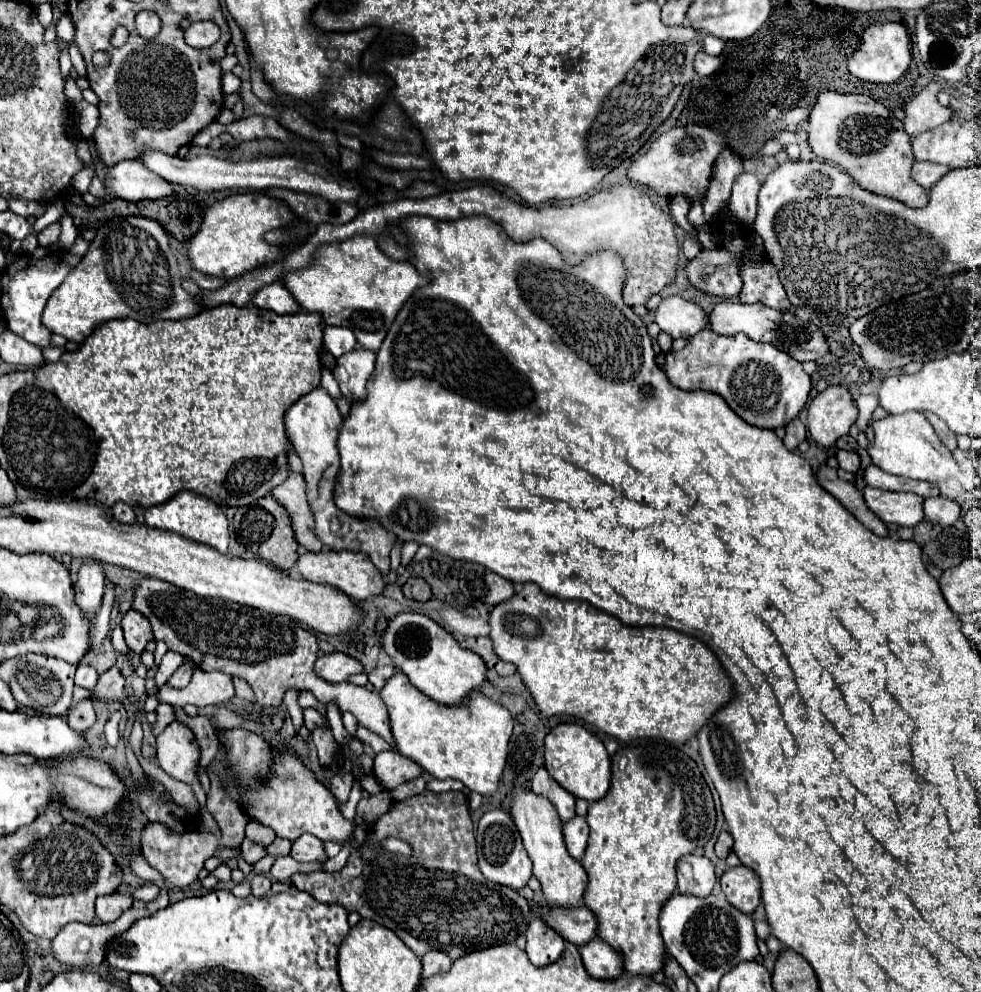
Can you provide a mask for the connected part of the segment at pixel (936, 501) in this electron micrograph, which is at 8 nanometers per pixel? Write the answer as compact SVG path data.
M932 497L924 501L926 519L938 525L954 525L960 517L960 505L946 497Z

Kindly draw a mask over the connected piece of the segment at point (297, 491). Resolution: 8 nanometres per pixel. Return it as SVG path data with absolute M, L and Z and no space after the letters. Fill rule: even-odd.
M290 473L288 481L278 485L272 495L288 509L292 517L292 525L296 527L296 539L300 547L306 551L322 551L322 541L314 533L314 515L306 497L304 477L298 473Z

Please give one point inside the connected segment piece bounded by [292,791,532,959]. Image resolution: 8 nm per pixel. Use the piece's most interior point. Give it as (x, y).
(437, 899)

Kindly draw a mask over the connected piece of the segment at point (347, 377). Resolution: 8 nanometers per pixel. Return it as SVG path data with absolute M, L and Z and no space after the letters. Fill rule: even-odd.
M362 347L336 359L334 375L340 381L338 385L342 395L350 403L366 399L366 381L372 375L372 371L374 371L374 353Z

